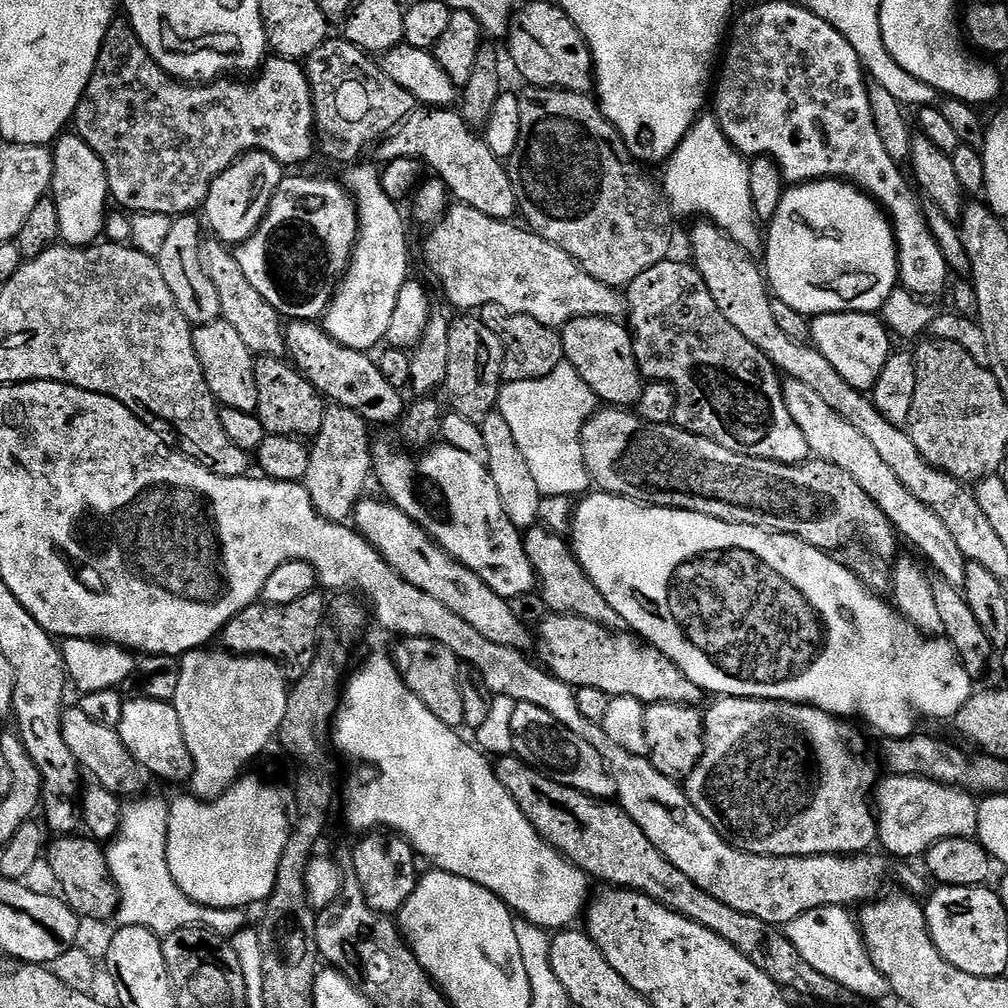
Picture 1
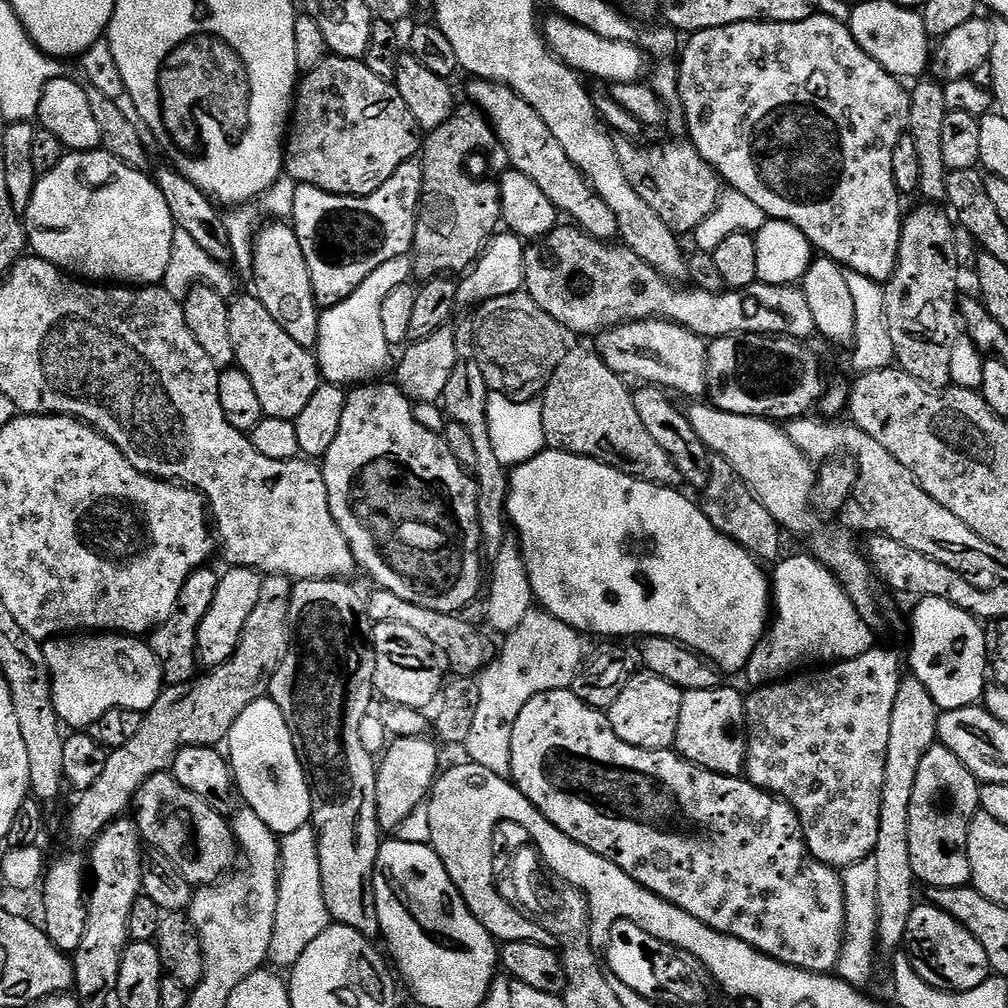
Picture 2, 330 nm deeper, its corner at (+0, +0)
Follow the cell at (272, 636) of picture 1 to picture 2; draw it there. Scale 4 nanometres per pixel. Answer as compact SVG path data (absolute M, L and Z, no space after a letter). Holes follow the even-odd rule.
M205 566L199 568L197 572L192 572L190 578L186 578L186 582L178 594L178 602L174 606L170 618L166 618L166 622L151 633L150 647L156 655L156 661L160 664L160 672L164 676L165 685L187 684L197 675L198 664L194 659L194 637L210 602L214 600L220 577L221 573L215 572L212 566Z

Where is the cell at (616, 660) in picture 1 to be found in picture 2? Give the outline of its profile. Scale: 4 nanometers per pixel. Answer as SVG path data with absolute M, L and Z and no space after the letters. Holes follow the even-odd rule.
M385 588L373 593L368 600L368 616L372 624L402 622L402 626L410 626L411 629L418 630L422 638L428 638L430 642L434 642L434 646L438 646L438 650L442 650L442 654L448 660L449 669L461 677L471 677L484 668L486 657L484 658L484 648L480 645L480 636L476 633L474 625L467 624L463 620L463 615L426 610L426 606L414 606L414 602L405 602L403 598L398 598L398 594L390 594L390 590Z

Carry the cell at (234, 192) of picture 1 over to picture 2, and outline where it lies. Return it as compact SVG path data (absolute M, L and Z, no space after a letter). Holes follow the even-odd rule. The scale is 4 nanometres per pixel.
M268 222L264 225L264 229L261 227L255 233L253 246L254 295L260 299L262 306L266 306L266 310L270 310L274 322L278 322L278 326L282 326L282 330L298 342L298 346L315 349L321 309L314 298L306 254L302 254L298 234L288 222Z

